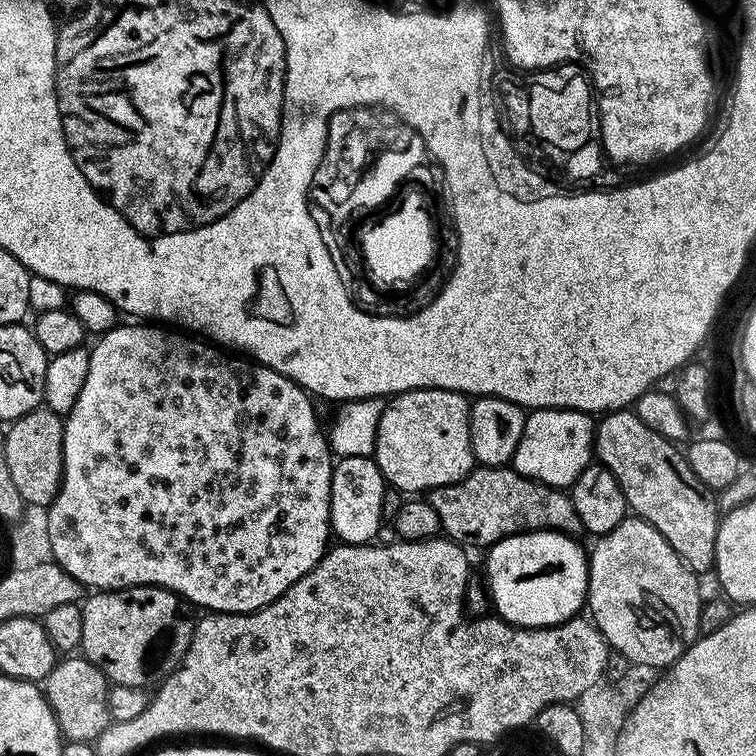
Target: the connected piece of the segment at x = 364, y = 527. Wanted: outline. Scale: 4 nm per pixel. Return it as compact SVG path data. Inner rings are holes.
M372 456L362 458L339 457L332 466L330 482L330 532L337 541L345 544L370 544L380 532L380 519L384 516L384 488L386 481Z

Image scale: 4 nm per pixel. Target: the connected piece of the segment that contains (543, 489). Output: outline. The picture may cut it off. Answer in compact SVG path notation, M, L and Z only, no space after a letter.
M511 466L473 467L458 482L431 489L426 499L438 514L443 535L461 546L473 544L487 550L500 540L522 532L563 532L573 538L584 532L582 518L578 518L578 510L574 510L567 491L531 480L529 476L519 476Z

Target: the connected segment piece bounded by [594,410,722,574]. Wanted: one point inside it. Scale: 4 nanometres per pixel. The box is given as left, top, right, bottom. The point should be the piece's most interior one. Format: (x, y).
(659, 487)

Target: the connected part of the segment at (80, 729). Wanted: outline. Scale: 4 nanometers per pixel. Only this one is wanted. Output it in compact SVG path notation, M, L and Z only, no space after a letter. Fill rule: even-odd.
M68 654L57 659L48 677L42 681L42 691L65 741L92 744L107 730L110 723L109 687L110 682L102 674L102 670L84 659L83 655Z

